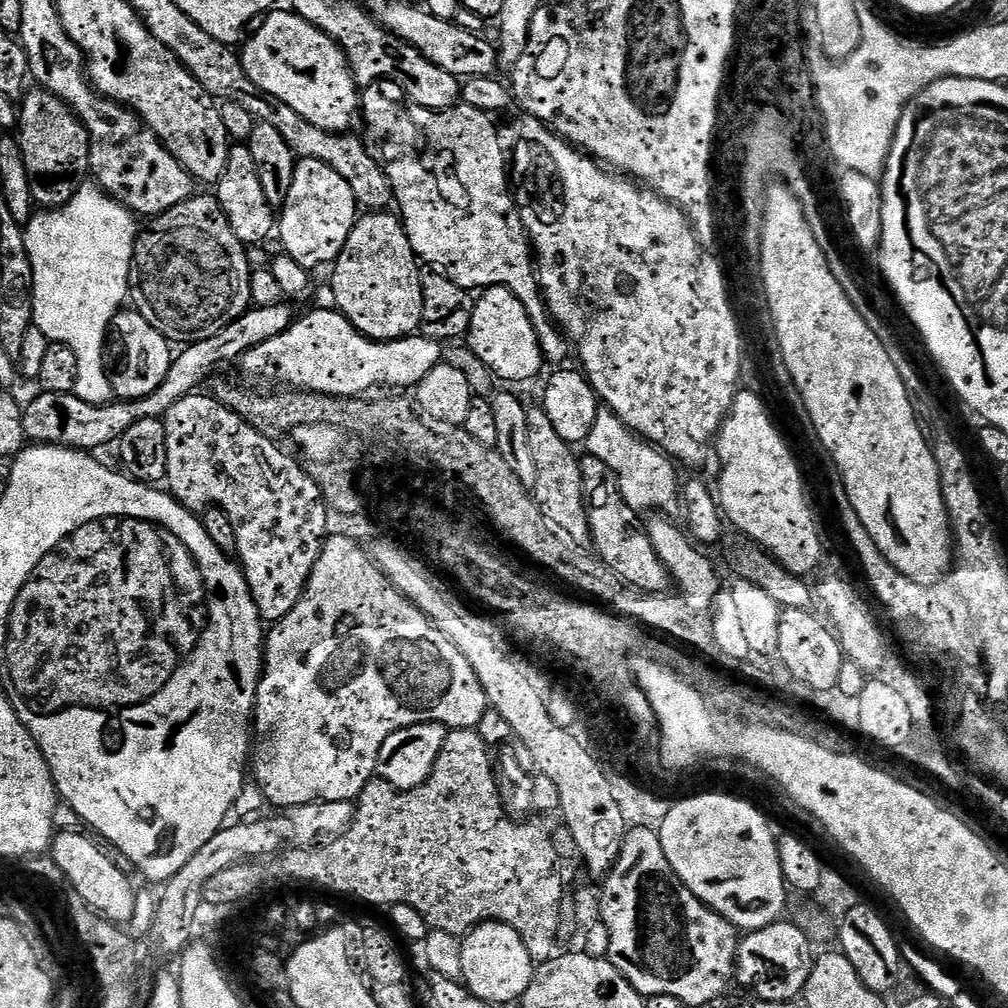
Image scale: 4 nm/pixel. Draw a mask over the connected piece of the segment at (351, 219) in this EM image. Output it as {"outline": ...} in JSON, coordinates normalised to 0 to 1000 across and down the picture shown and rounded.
{"outline":[[[299,158],[292,169],[292,181],[288,192],[284,192],[282,205],[276,210],[276,234],[281,253],[292,256],[301,266],[313,268],[322,262],[332,262],[343,236],[355,217],[355,203],[347,181],[327,169],[323,161]]]}

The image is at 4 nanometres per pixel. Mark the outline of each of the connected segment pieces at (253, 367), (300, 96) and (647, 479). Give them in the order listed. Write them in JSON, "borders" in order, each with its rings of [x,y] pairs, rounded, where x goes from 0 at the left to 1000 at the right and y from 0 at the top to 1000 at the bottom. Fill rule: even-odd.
{"borders":[[[[328,305],[317,306],[314,310],[306,310],[294,315],[282,330],[268,335],[258,342],[247,345],[236,357],[237,363],[242,364],[246,373],[255,373],[258,377],[279,377],[279,382],[289,383],[294,387],[315,389],[318,393],[336,393],[338,395],[357,395],[368,385],[377,385],[386,381],[389,385],[412,386],[413,382],[431,367],[433,361],[438,360],[438,338],[428,337],[420,331],[401,333],[397,337],[369,337],[361,333],[347,320],[340,312]]],[[[267,11],[253,25],[254,33],[252,28],[237,49],[236,55],[248,81],[276,97],[276,101],[284,101],[284,105],[300,113],[308,125],[324,131],[344,132],[349,118],[352,115],[354,118],[357,111],[359,91],[349,75],[341,51],[319,29],[313,28],[293,12],[274,11]]],[[[597,403],[589,415],[589,423],[581,438],[581,448],[593,454],[593,458],[601,458],[601,462],[609,466],[617,494],[630,508],[643,510],[650,506],[655,510],[663,510],[670,500],[672,503],[677,485],[677,476],[671,473],[672,461],[650,440],[643,439],[639,434],[632,433],[620,423],[613,411],[609,411],[609,407],[602,403]]]]}

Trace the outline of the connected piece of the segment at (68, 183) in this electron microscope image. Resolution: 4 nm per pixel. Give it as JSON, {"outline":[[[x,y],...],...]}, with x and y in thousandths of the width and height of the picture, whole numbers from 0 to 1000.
{"outline":[[[39,85],[33,88],[33,91],[32,88],[25,90],[18,103],[18,138],[30,175],[32,201],[44,208],[61,206],[85,182],[84,176],[79,174],[89,167],[89,137],[83,122],[62,97]]]}

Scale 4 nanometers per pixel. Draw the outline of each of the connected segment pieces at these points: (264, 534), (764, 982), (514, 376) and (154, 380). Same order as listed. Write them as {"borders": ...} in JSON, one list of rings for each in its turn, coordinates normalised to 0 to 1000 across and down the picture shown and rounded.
{"borders":[[[[189,391],[173,399],[161,414],[165,427],[166,487],[181,502],[195,510],[203,504],[219,504],[228,514],[234,527],[236,559],[250,586],[252,597],[263,617],[284,613],[302,588],[312,558],[327,531],[327,505],[312,474],[300,466],[276,441],[252,427],[235,409],[217,401],[209,391]]],[[[775,911],[769,917],[743,925],[735,932],[730,947],[729,975],[753,992],[774,998],[797,985],[800,974],[804,974],[806,960],[812,951],[811,941],[804,930],[792,923],[789,915]]],[[[490,284],[475,291],[468,309],[468,318],[462,334],[464,345],[496,377],[509,377],[516,381],[528,377],[542,364],[540,348],[522,304],[505,286]]],[[[120,308],[111,316],[106,340],[109,342],[109,364],[107,374],[112,394],[122,397],[145,396],[157,387],[173,356],[172,342],[141,312],[133,308]]]]}

